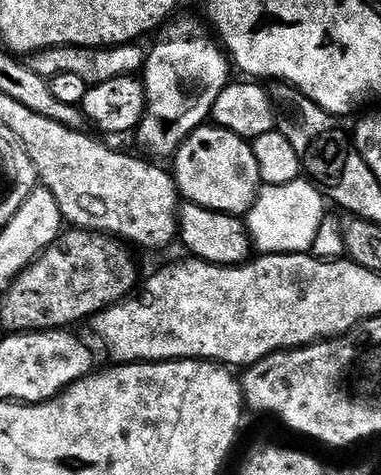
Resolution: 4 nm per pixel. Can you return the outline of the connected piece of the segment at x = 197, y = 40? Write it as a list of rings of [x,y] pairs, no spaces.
[[[174,16],[160,30],[143,66],[145,114],[135,138],[141,144],[140,152],[153,159],[172,158],[177,148],[212,118],[215,99],[231,84],[231,62],[225,50],[200,20],[181,16]]]

